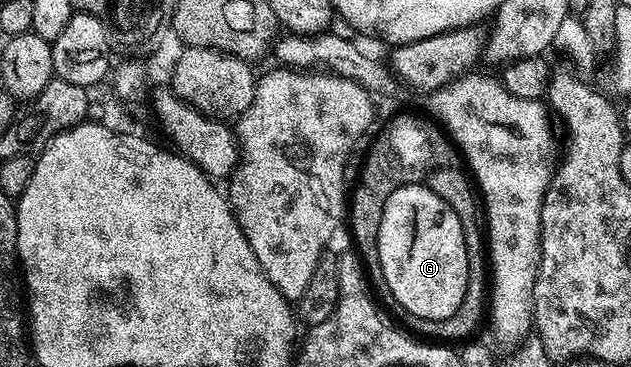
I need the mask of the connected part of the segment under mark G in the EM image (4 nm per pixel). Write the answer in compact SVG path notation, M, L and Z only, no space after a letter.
M410 183L396 189L384 205L378 230L380 269L400 301L415 320L444 321L460 309L468 289L468 253L460 217L432 189L422 183Z

